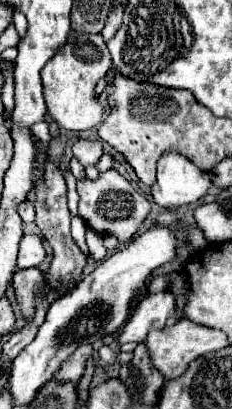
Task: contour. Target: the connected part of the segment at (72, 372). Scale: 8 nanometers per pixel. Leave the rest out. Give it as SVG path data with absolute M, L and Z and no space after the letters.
M88 344L78 346L78 350L66 362L62 362L58 374L54 374L52 380L54 382L78 382L84 372L84 364L90 356L92 356L92 348Z

